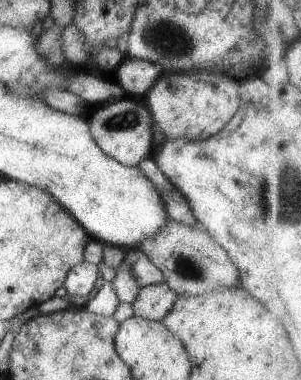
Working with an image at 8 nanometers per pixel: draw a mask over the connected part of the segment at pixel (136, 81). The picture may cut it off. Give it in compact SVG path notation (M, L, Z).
M126 56L117 68L117 81L131 97L143 100L163 74L162 67L157 64Z

